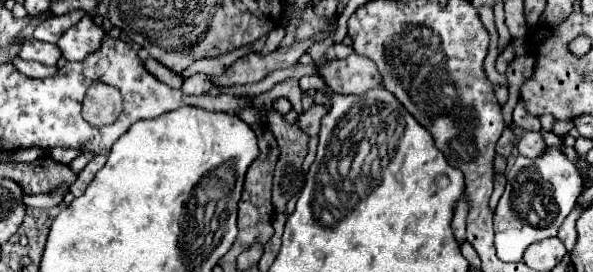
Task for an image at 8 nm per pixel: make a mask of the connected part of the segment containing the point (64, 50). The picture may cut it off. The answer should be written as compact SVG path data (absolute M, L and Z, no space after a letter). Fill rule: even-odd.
M83 16L83 20L79 20L59 38L57 48L61 50L61 56L65 60L83 60L87 52L99 48L103 36L105 30L101 26L95 26L89 16Z

